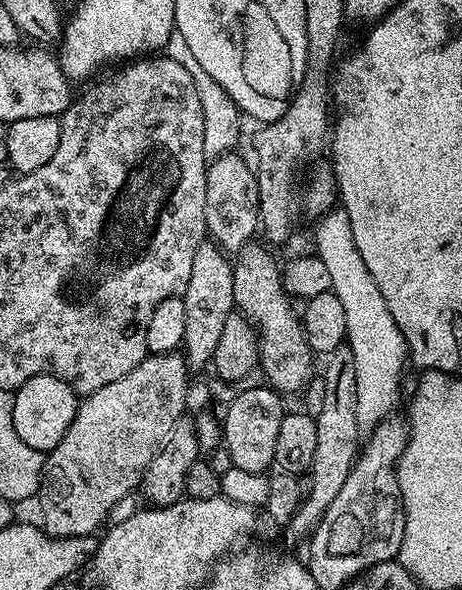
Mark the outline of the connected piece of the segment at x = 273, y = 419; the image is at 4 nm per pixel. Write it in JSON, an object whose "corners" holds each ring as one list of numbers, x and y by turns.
{"corners":[[257,386,237,391,236,397,227,401,228,409,222,415,222,447,230,452,233,468,267,473,275,465,274,445,278,443,278,429,286,414,280,400,284,401,275,389]]}

